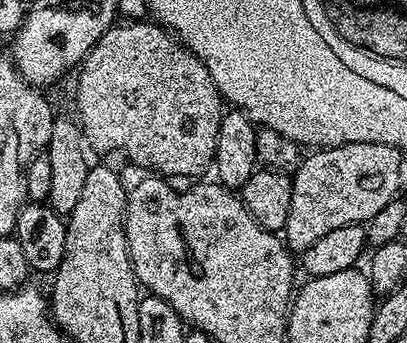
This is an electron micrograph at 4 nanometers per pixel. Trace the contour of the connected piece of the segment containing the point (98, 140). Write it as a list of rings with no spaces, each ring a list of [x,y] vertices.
[[[124,21],[114,25],[106,33],[102,33],[100,40],[92,46],[92,51],[80,64],[78,74],[80,74],[80,80],[76,83],[76,107],[80,110],[78,124],[89,148],[97,147],[100,151],[125,151],[138,166],[149,167],[152,171],[161,171],[164,175],[200,175],[207,167],[209,170],[213,166],[220,118],[225,113],[220,90],[214,85],[214,77],[210,77],[210,73],[204,69],[200,58],[181,45],[171,31],[161,27],[155,21]]]

